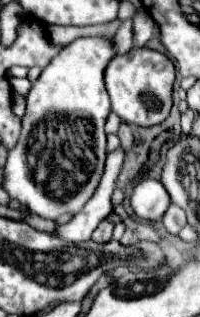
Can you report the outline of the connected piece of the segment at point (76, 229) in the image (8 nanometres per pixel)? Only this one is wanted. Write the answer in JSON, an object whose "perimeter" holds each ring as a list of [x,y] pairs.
{"perimeter":[[[119,147],[117,151],[107,152],[104,173],[99,182],[99,189],[95,191],[95,197],[87,201],[87,205],[69,223],[57,227],[57,235],[61,239],[71,241],[71,243],[87,241],[91,239],[91,233],[95,231],[99,221],[111,215],[111,209],[113,209],[111,195],[115,189],[115,181],[117,181],[124,154],[122,147]]]}

